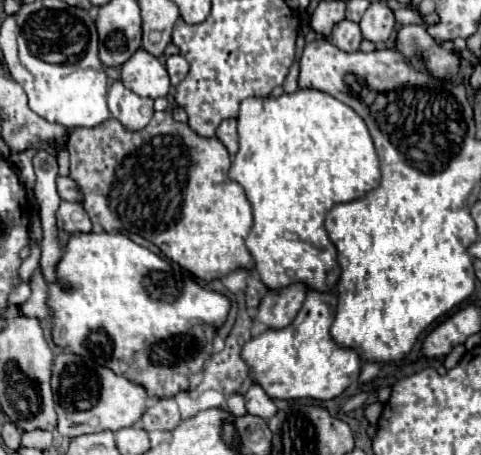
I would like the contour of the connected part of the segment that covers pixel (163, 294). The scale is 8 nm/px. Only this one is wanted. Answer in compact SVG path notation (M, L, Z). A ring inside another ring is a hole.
M93 231L91 233L73 233L69 237L67 245L65 245L61 261L55 267L55 275L57 275L55 281L47 283L47 307L51 309L51 337L53 337L53 343L61 349L67 349L67 351L75 353L75 355L93 359L95 363L111 369L113 373L119 373L121 377L127 377L129 381L135 381L135 385L143 385L143 389L147 389L149 397L167 399L167 397L175 397L179 391L189 391L191 377L203 367L205 359L211 355L213 335L215 335L217 327L223 325L223 321L227 319L227 313L229 313L229 307L231 307L229 299L225 295L201 287L197 281L193 281L193 277L187 277L183 273L179 273L179 277L177 277L173 267L165 259L161 259L153 251L133 243L129 237L125 237L121 233L105 233L105 231L103 233L93 233Z

